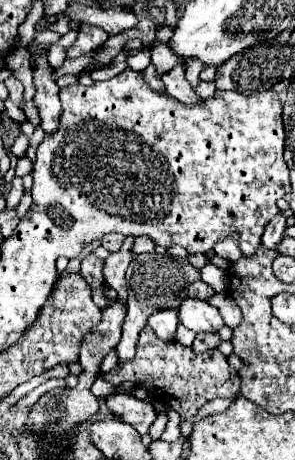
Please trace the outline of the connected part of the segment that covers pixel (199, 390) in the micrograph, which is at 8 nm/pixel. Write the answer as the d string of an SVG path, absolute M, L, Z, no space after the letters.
M148 327L140 331L134 359L118 363L118 367L114 371L104 373L102 379L112 385L132 381L134 385L144 387L154 397L158 397L160 403L180 413L182 421L192 419L198 413L198 409L214 397L236 397L240 393L240 375L236 369L228 365L226 357L218 349L196 355L192 347L184 347L178 341L158 339L154 331Z

